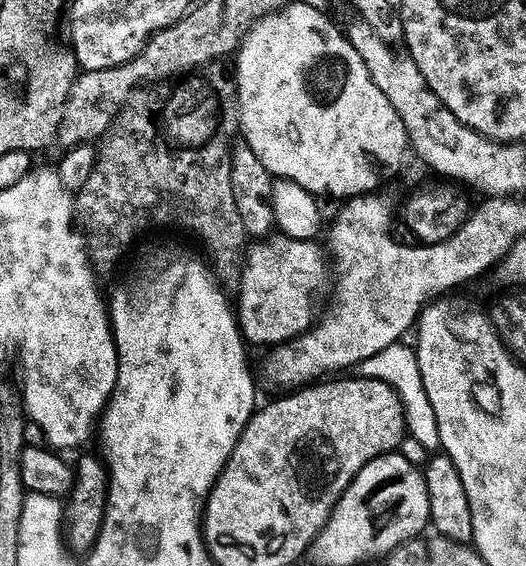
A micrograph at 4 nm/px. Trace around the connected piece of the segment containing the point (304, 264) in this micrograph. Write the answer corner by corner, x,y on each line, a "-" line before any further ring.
273,235
257,240
247,250
238,290
238,320
249,346
279,347
312,328
318,317
316,300
330,285
330,261
325,250
318,246
316,241

